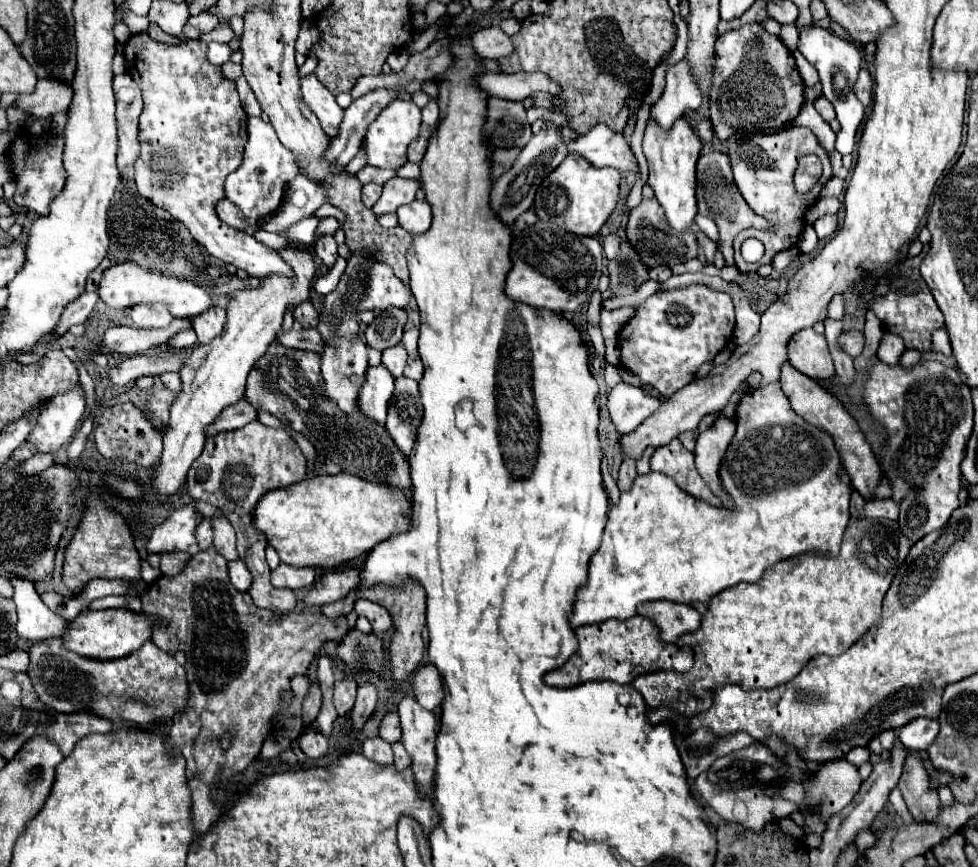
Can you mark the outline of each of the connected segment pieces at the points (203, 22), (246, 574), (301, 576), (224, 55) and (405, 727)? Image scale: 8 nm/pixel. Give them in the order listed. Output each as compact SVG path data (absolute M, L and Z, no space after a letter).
M202 12L202 14L198 14L198 16L190 16L190 18L188 18L188 24L190 24L192 28L196 28L200 34L206 34L206 32L212 32L212 30L220 24L220 20L218 20L218 16L214 16L212 12Z
M242 560L230 562L228 570L230 570L230 580L232 580L234 588L246 592L250 588L250 584L252 584L252 576L250 576L250 570L246 568L246 564Z
M280 564L276 570L272 570L272 584L276 588L308 588L314 582L314 568L294 568L290 564Z
M210 42L208 44L208 62L214 66L222 66L224 62L228 62L232 50L228 44L220 44L220 42Z
M406 694L398 704L398 716L402 724L402 744L412 756L412 772L424 792L432 790L436 770L436 716L422 708L412 694Z

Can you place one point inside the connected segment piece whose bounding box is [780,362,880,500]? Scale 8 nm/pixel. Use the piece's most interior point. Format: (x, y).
(818, 406)

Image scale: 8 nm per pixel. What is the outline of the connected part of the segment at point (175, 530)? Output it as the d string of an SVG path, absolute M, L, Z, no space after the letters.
M180 506L172 510L172 516L164 522L150 528L150 536L146 538L146 550L152 552L188 552L196 554L200 551L194 530L198 526L198 514L192 506Z

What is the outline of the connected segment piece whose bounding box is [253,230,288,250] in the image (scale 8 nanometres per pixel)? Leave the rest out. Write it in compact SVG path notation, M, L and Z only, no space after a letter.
M259 230L258 232L255 232L253 236L259 242L262 242L266 246L275 250L283 249L288 245L287 241L276 233Z

